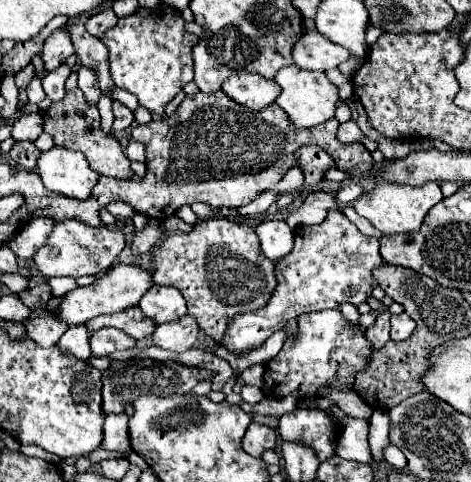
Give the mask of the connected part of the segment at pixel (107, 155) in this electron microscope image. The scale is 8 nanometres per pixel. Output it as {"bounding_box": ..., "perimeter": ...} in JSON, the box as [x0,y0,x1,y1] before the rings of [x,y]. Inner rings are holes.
{"bounding_box":[43,88,135,180],"perimeter":[[[75,88],[71,92],[65,94],[65,98],[61,102],[51,104],[43,114],[43,122],[45,122],[45,132],[51,134],[55,146],[63,146],[69,150],[77,150],[83,152],[87,162],[91,164],[91,168],[95,172],[99,172],[101,176],[107,178],[117,178],[117,180],[131,180],[135,174],[131,170],[131,164],[127,160],[127,156],[123,154],[123,148],[119,144],[119,140],[113,134],[105,134],[101,130],[101,116],[95,104],[89,104],[81,92],[81,88]]]}

